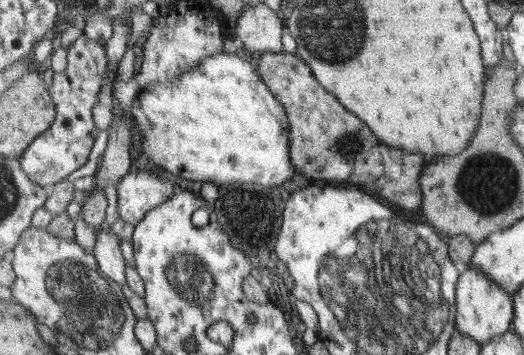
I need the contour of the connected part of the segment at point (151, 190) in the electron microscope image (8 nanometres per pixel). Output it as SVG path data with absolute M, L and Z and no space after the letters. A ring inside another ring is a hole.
M147 172L127 174L117 185L118 214L134 226L139 225L153 208L173 198L173 182L159 180Z

